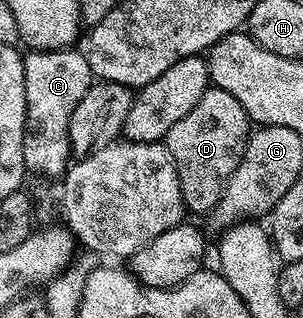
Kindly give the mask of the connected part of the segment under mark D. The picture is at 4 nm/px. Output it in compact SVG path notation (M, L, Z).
M212 85L193 104L192 110L173 128L169 128L165 145L177 168L177 180L181 184L184 207L195 214L210 215L223 195L227 181L233 176L237 164L243 158L247 139L253 133L253 123L245 108L237 104L237 96L229 96L221 87Z

